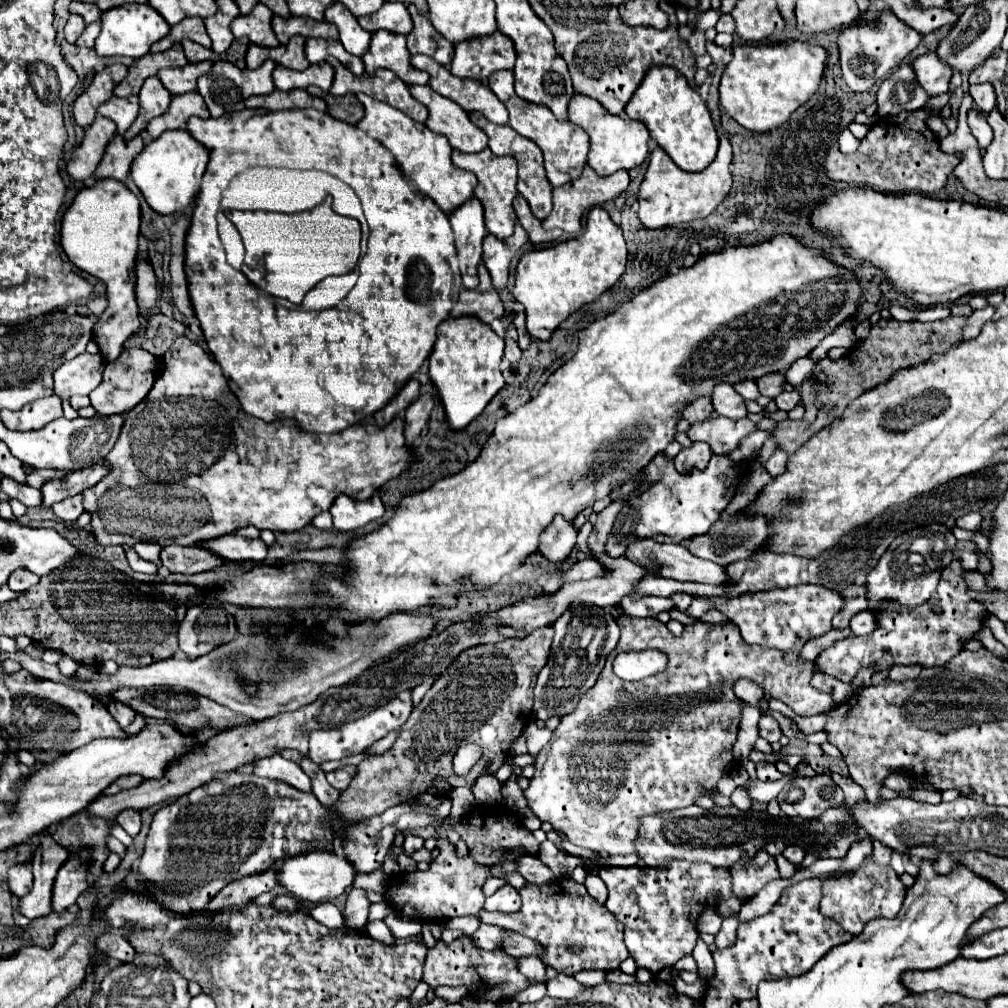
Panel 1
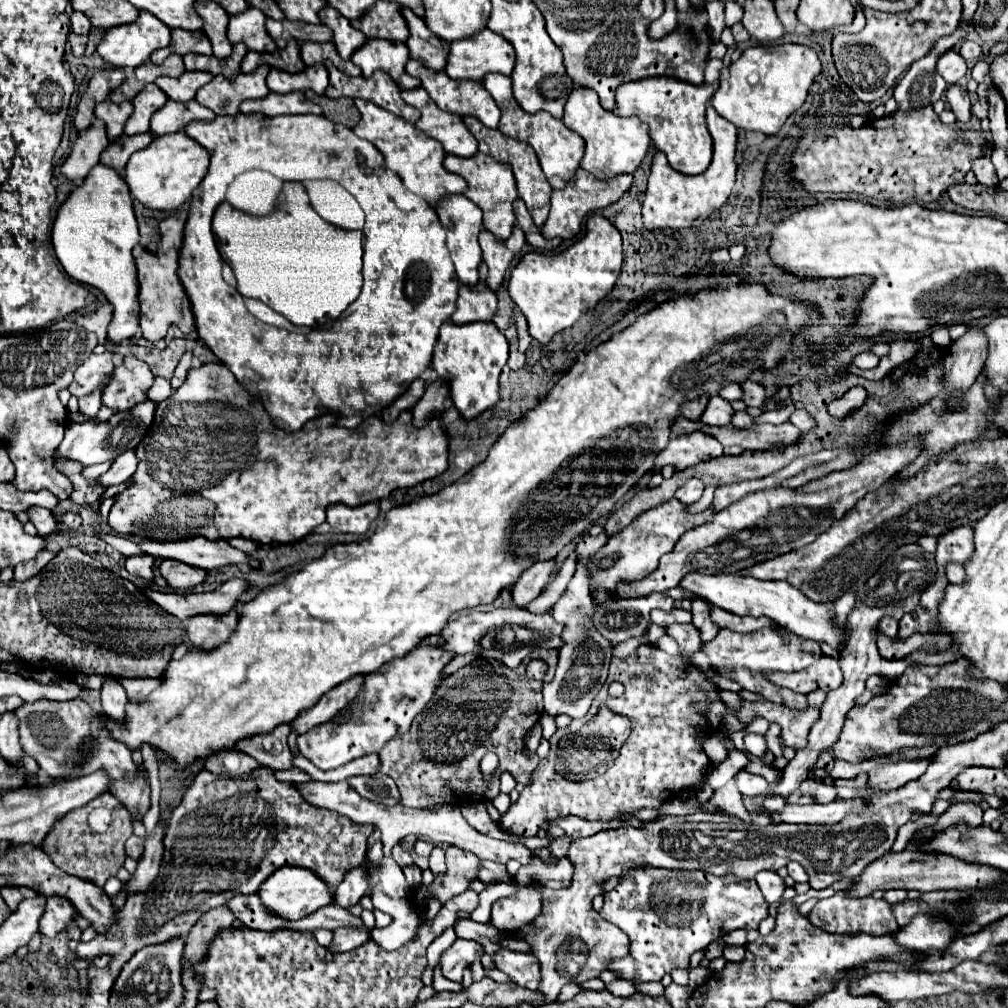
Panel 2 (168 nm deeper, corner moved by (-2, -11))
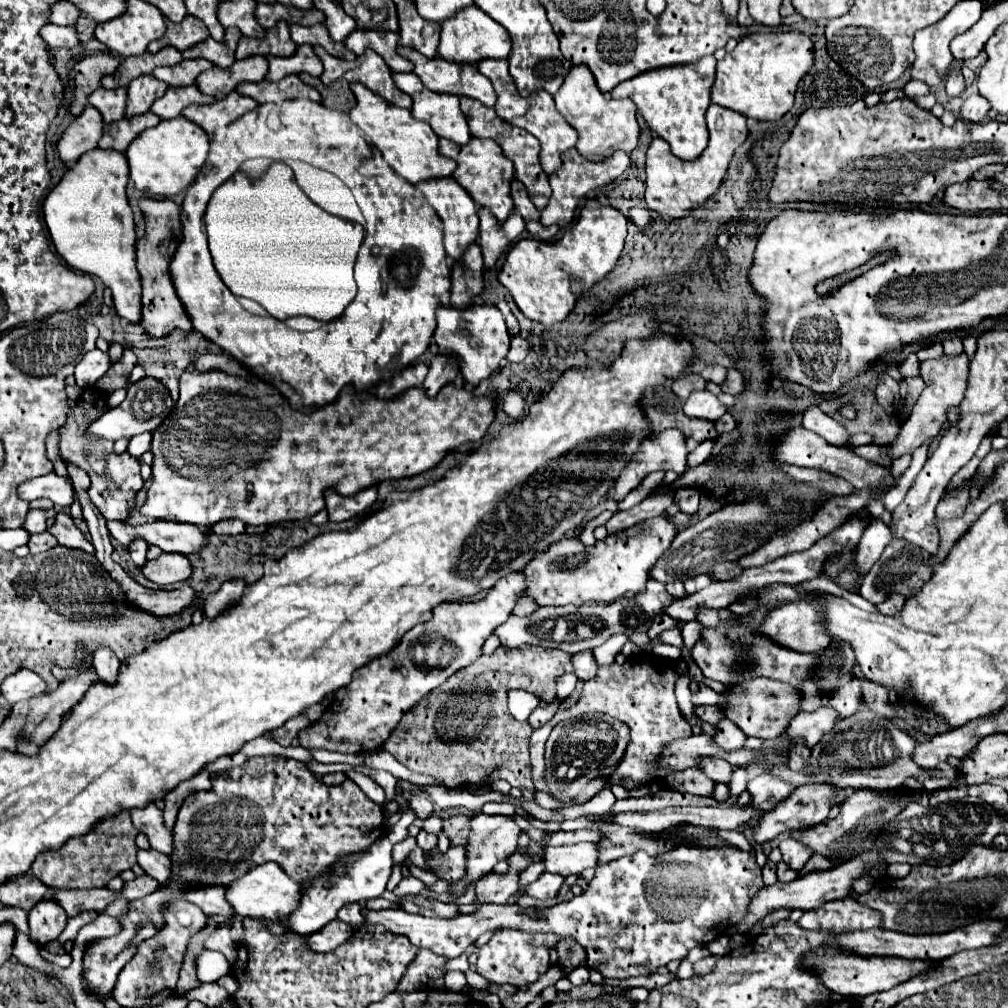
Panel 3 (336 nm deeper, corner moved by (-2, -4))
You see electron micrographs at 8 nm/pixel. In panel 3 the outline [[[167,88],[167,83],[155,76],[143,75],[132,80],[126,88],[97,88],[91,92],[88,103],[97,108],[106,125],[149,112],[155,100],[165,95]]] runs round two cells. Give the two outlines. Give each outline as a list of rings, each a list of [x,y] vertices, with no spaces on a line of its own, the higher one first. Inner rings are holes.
[[[143,75],[132,80],[129,87],[126,87],[128,99],[125,118],[131,119],[149,112],[155,100],[165,95],[167,88],[167,83],[153,75]]]
[[[99,87],[95,92],[91,92],[88,103],[97,108],[104,120],[104,125],[106,125],[125,118],[127,99],[126,88],[105,89]]]

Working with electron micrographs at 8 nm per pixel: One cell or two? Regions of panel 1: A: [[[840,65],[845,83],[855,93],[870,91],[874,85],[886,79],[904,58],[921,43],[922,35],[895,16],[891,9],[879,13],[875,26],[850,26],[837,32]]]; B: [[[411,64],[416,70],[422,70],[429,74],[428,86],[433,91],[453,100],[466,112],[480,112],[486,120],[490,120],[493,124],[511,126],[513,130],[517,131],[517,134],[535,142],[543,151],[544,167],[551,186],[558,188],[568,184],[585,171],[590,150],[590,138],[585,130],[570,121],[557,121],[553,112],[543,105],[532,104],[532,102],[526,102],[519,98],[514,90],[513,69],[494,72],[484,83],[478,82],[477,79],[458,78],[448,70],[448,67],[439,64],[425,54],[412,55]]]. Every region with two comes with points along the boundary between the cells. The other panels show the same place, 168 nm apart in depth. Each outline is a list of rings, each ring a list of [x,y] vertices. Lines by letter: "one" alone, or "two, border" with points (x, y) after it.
A: one
B: two, border (487, 82), (488, 87), (506, 110), (508, 124)

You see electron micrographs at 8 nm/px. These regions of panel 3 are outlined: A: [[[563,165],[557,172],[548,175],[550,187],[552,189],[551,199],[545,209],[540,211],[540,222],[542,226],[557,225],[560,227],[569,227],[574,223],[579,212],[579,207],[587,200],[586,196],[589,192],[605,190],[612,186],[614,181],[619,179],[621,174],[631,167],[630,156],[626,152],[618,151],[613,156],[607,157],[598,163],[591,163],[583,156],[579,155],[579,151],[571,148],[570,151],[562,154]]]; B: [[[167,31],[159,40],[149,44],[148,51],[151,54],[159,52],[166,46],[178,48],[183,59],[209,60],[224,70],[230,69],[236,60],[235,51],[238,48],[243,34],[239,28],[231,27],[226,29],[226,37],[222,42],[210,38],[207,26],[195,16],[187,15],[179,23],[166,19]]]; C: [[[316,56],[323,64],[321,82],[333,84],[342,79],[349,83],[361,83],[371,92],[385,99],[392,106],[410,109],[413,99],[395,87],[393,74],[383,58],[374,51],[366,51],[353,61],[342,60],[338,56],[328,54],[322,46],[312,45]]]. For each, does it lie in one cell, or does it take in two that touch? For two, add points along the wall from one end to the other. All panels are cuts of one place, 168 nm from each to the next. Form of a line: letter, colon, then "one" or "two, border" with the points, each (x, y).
A: one
B: two, border (209, 37), (193, 46), (186, 47), (181, 52)
C: one

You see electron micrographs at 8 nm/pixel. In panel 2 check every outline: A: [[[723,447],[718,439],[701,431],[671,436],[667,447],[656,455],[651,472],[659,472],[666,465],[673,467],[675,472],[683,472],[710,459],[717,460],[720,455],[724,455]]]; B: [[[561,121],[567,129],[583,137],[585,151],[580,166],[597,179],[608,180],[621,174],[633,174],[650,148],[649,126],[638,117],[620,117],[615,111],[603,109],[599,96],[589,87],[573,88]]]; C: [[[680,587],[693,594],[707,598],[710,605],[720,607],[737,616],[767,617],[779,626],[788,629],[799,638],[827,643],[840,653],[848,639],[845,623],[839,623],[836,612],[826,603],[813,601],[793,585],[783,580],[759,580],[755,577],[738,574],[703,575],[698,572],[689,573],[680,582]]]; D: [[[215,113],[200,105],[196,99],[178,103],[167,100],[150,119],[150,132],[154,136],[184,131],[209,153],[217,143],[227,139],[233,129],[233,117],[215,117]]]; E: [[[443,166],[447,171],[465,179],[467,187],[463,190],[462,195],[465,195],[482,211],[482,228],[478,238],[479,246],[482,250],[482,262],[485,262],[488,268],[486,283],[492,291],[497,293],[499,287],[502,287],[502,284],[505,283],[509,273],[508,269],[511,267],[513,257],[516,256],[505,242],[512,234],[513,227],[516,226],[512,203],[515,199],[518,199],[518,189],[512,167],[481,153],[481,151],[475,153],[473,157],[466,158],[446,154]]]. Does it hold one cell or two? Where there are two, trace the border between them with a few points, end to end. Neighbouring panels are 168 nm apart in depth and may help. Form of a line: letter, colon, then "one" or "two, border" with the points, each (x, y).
A: one
B: one
C: one
D: two, border (215, 118), (206, 121), (195, 119), (184, 129)
E: two, border (482, 228), (486, 228), (492, 234), (504, 240)

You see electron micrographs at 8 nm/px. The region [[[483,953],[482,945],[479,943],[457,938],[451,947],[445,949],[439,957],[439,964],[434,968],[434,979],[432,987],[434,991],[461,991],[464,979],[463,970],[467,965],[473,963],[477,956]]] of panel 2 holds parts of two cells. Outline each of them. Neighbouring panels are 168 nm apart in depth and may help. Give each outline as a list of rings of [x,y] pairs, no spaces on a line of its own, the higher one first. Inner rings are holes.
[[[457,938],[455,943],[445,949],[439,957],[439,967],[441,967],[443,977],[449,981],[461,983],[464,979],[463,970],[481,953],[483,953],[483,948],[479,943]]]
[[[437,964],[434,968],[433,977],[434,979],[431,986],[436,992],[435,994],[440,993],[441,991],[453,991],[453,993],[456,993],[457,991],[461,991],[463,989],[462,983],[457,983],[457,981],[449,981],[443,977],[439,964]]]

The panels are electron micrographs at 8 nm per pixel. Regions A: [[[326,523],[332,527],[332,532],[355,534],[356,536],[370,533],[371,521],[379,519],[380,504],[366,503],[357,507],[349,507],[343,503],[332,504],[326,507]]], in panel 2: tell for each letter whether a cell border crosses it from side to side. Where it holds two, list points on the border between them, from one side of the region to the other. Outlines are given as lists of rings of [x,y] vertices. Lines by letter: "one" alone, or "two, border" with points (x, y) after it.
A: one

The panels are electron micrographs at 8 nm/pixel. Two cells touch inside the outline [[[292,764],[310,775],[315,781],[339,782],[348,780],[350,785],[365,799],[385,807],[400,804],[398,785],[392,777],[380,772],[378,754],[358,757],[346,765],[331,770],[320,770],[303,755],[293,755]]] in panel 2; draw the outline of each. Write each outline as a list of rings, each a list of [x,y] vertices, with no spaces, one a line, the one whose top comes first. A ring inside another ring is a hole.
[[[378,754],[358,757],[346,765],[331,770],[320,770],[303,755],[293,755],[292,764],[310,775],[315,781],[339,782],[354,776],[371,776],[380,772]]]
[[[382,772],[371,776],[350,777],[348,782],[361,797],[373,803],[390,808],[400,804],[401,797],[396,781]]]

